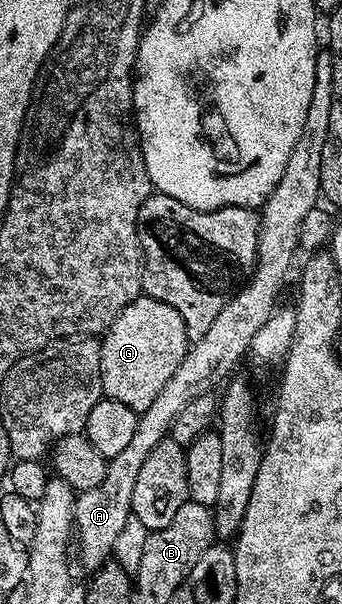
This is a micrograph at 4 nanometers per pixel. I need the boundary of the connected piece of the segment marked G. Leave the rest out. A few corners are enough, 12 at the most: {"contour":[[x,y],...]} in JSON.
{"contour":[[140,294],[102,333],[108,400],[149,410],[185,358],[185,318]]}

